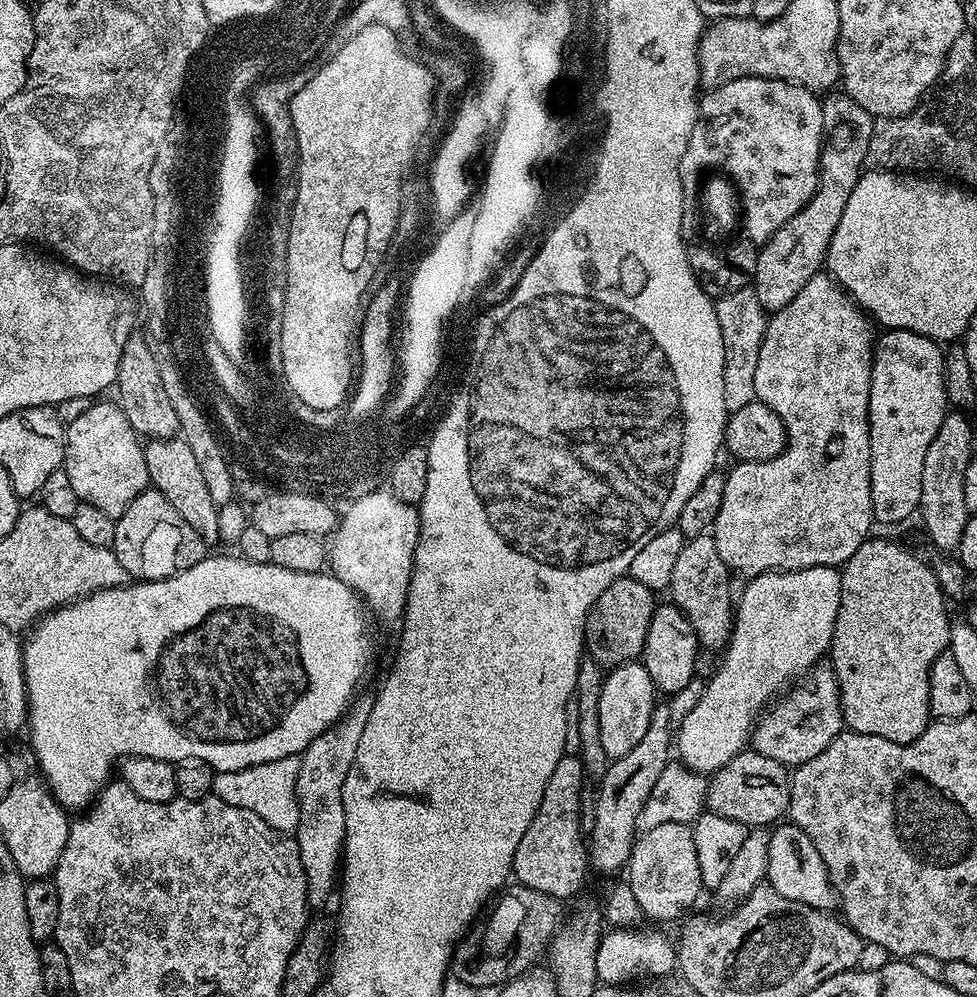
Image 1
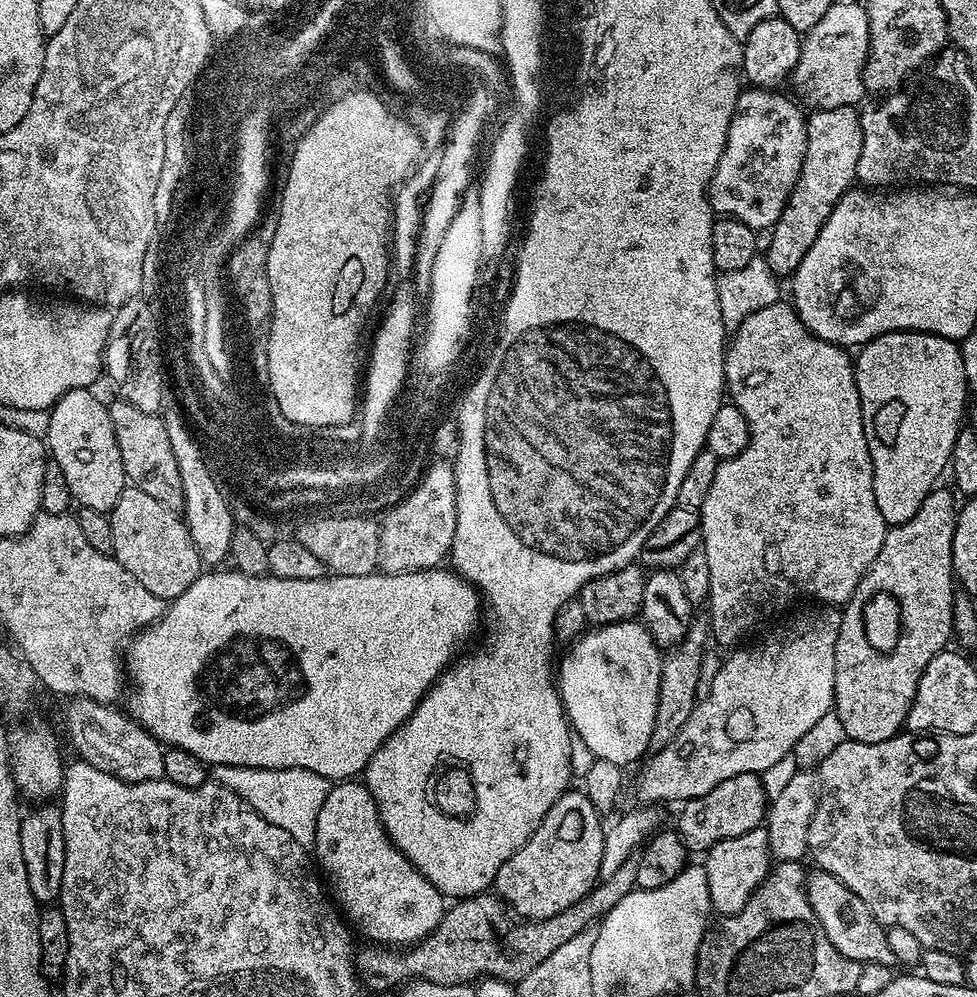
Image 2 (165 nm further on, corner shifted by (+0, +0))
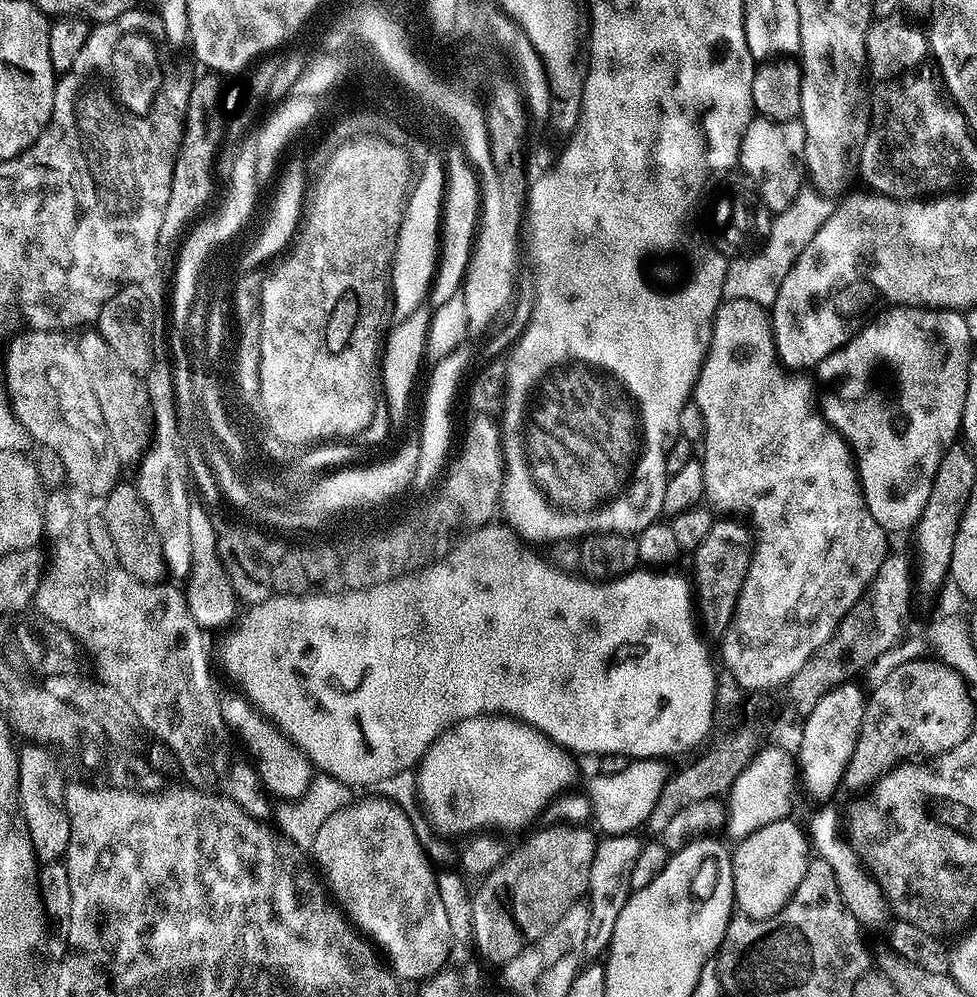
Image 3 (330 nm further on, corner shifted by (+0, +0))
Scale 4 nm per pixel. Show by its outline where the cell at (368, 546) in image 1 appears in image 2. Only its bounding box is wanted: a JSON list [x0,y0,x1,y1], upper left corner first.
[381,463,456,572]

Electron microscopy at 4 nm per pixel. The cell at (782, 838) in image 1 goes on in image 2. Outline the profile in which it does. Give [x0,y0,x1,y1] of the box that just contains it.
[804,870,896,966]

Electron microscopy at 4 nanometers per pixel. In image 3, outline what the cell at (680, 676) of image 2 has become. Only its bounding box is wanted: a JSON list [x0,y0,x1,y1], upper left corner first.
[690,518,752,637]

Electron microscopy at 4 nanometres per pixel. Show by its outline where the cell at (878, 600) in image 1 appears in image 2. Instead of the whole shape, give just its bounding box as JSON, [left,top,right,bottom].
[832,488,958,742]

